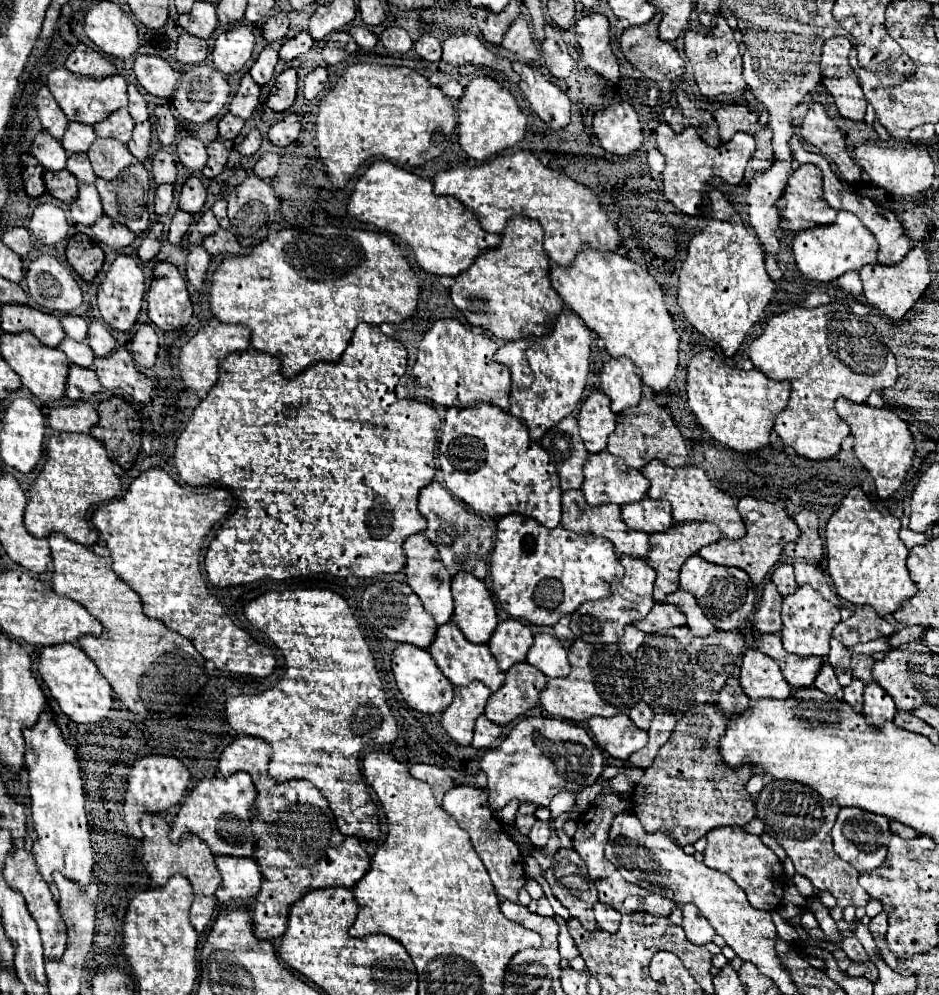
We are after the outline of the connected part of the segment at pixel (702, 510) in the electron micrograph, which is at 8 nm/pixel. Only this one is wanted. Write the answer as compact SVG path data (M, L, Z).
M651 461L647 467L641 469L641 473L651 481L651 487L647 491L649 497L653 499L661 499L661 501L669 501L671 509L673 509L673 521L675 523L683 523L683 521L707 521L707 523L715 523L721 533L729 539L741 539L745 535L745 523L741 519L741 515L737 513L737 507L733 503L733 499L717 489L705 475L703 469L699 467L667 467L659 461Z

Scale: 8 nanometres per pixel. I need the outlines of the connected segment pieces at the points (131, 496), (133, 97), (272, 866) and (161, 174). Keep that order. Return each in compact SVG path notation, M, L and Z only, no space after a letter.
M153 467L129 485L125 497L103 503L93 513L91 523L111 553L113 571L141 597L147 617L161 619L167 627L187 637L217 669L267 677L275 667L275 657L223 613L223 607L209 593L199 569L203 541L211 527L229 513L229 499L233 503L233 495L229 497L229 489L223 487L195 495L189 487L173 481L163 469Z
M129 83L129 105L127 105L131 117L135 119L135 123L141 123L141 121L147 121L149 117L149 111L147 111L147 103L143 99L143 95L139 93L139 89Z
M237 737L233 743L225 747L219 759L219 773L223 777L229 777L231 773L245 771L253 777L257 797L255 797L255 809L251 809L251 821L253 823L265 823L265 831L259 829L255 833L257 843L255 843L255 861L261 869L263 883L261 889L255 897L255 907L253 907L253 933L259 939L275 939L281 937L287 929L287 913L289 907L301 899L305 893L319 889L319 887L347 887L351 889L365 873L369 867L369 855L361 847L359 839L347 837L335 829L335 815L331 813L331 807L327 805L327 799L311 785L309 781L273 781L267 777L267 763L271 757L271 747L257 737Z
M157 151L151 159L151 173L153 173L153 179L157 185L161 183L175 183L175 177L177 177L177 165L175 165L175 159L169 151Z

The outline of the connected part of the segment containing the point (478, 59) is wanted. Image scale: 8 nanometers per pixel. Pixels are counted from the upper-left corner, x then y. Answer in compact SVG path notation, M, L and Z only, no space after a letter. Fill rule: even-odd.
M451 35L443 41L443 61L451 65L483 65L503 71L511 81L519 81L519 75L513 71L511 61L495 55L491 49L483 45L483 41L475 35Z

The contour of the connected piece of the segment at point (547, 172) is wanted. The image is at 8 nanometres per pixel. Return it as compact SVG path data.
M531 153L501 155L491 159L491 161L485 161L481 165L473 165L473 167L457 165L457 167L443 169L433 177L433 187L435 187L437 195L457 197L465 207L473 209L481 227L489 233L501 233L505 223L507 223L507 217L513 217L515 213L521 213L521 215L527 215L527 217L539 221L543 227L543 233L545 233L545 243L543 243L545 253L555 265L571 265L581 243L589 243L591 247L601 249L601 251L617 251L621 245L619 233L617 233L615 225L609 221L609 217L605 215L605 211L601 209L597 195L589 187L573 181L571 177L545 167Z

